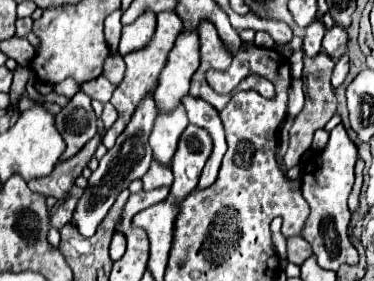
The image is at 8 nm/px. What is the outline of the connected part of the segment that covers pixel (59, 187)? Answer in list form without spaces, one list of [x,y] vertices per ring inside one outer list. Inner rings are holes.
[[[96,134],[74,158],[66,160],[66,162],[58,162],[54,172],[44,176],[44,178],[36,178],[36,180],[30,180],[28,182],[28,188],[36,194],[42,194],[42,196],[54,196],[56,200],[64,200],[72,186],[74,186],[74,180],[82,174],[82,170],[88,166],[88,162],[92,160],[98,144],[100,144],[102,136]]]

